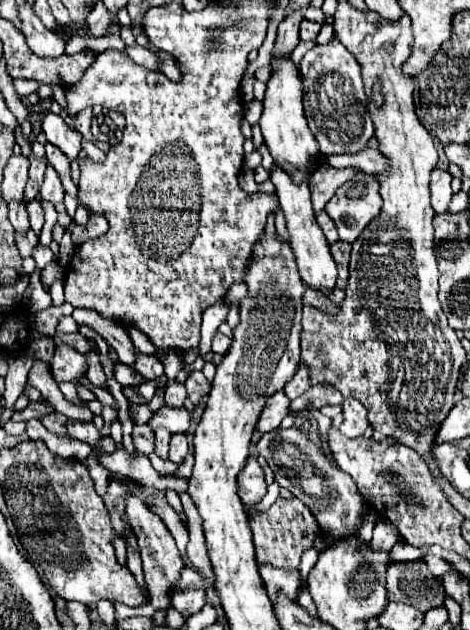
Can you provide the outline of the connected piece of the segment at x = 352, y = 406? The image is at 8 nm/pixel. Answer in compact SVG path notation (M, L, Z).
M353 397L345 399L345 401L342 403L342 407L345 421L341 423L339 431L341 431L343 435L347 435L349 439L363 437L365 429L369 427L369 421L367 421L367 411L365 411L365 407L363 407L363 405L361 405L357 399L353 399Z

